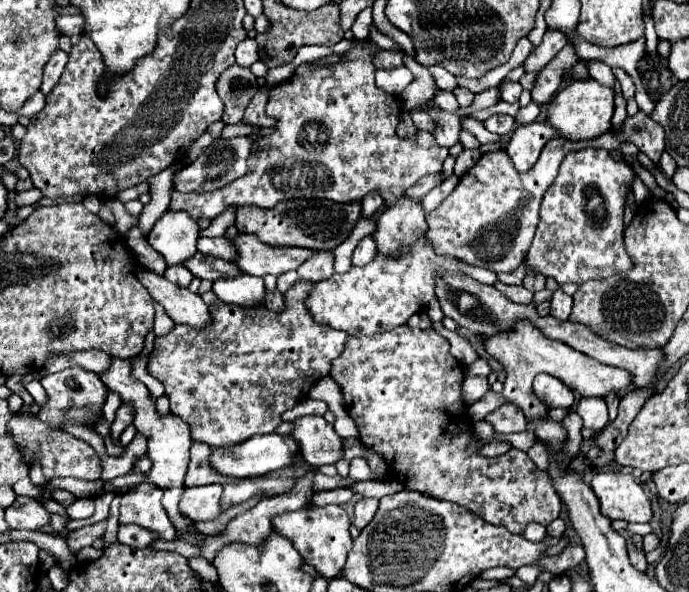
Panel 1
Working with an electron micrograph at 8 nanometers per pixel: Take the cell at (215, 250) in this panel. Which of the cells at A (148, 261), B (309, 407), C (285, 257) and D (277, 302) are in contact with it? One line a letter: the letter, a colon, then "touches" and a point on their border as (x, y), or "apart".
A: apart
B: apart
C: touches (237, 251)
D: apart

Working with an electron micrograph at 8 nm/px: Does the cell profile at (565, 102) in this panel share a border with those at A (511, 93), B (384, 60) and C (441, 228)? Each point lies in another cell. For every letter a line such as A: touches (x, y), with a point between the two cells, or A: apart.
A: apart
B: apart
C: touches (572, 141)

